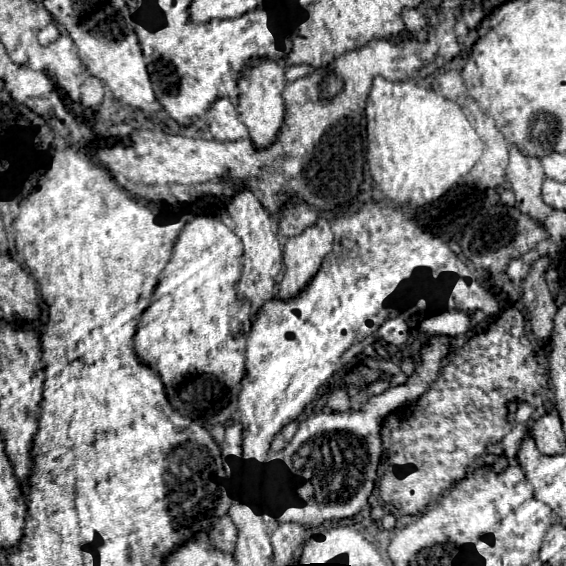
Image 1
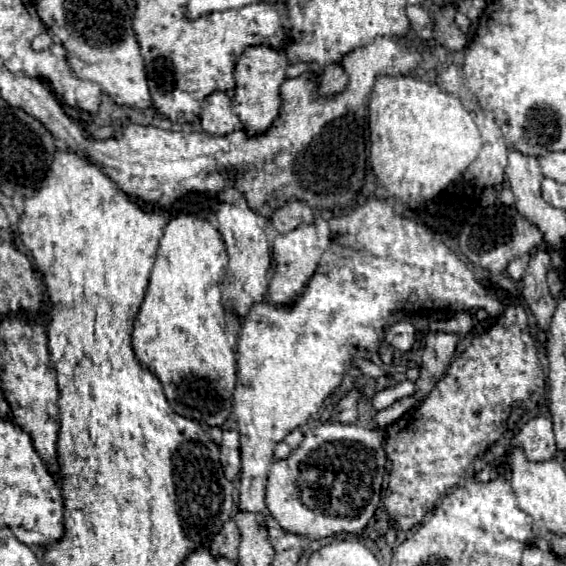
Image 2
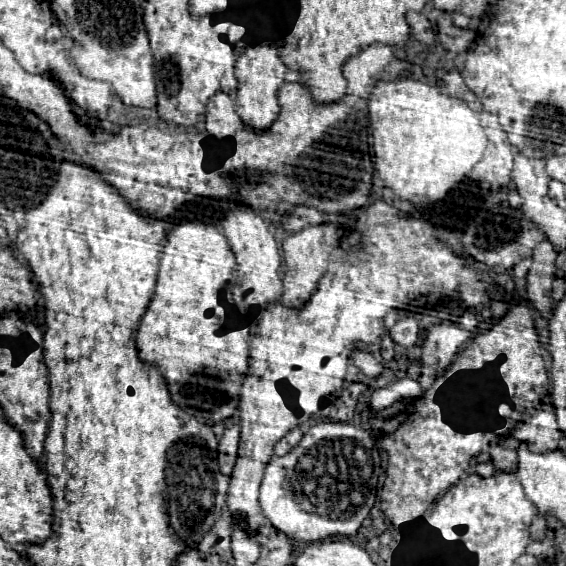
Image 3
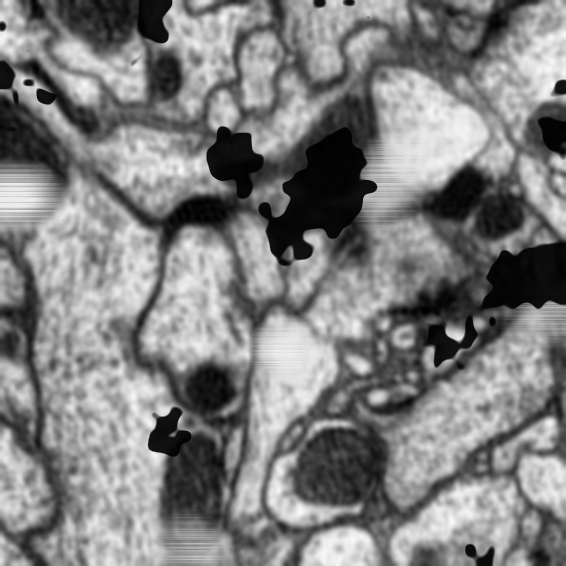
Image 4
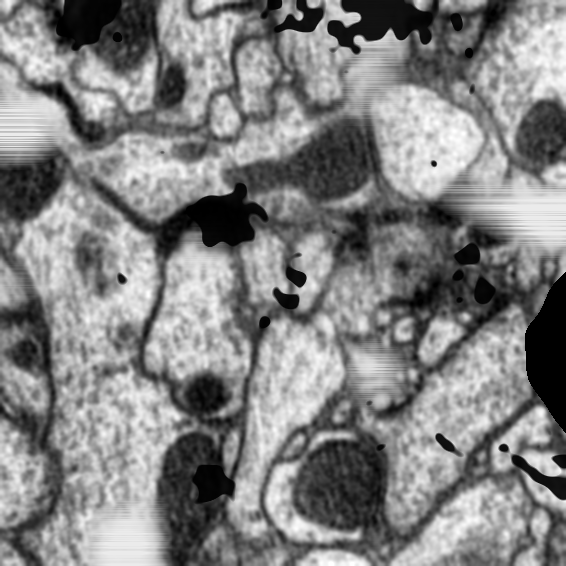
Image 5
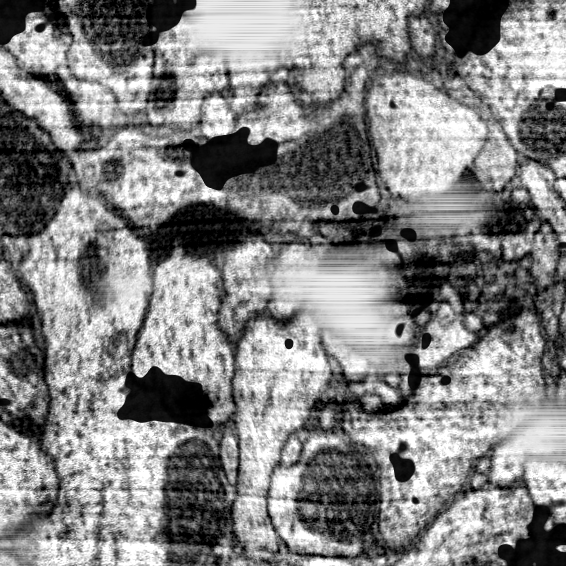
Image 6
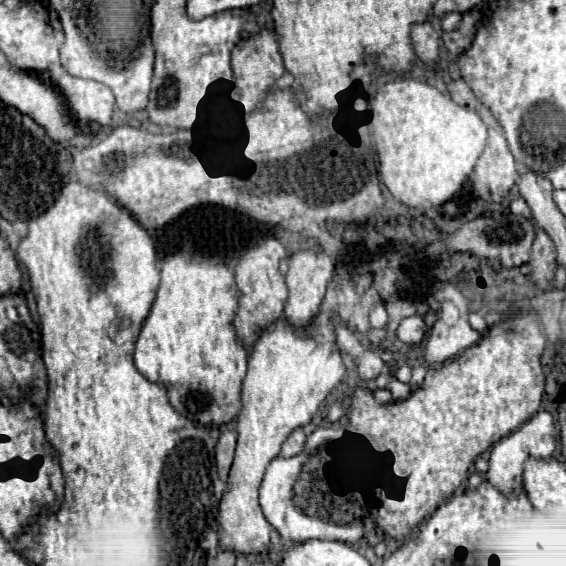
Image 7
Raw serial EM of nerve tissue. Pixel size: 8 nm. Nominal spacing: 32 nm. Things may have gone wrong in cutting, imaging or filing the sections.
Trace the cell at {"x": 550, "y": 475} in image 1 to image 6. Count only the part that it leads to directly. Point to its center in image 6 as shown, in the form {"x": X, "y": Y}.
{"x": 555, "y": 488}

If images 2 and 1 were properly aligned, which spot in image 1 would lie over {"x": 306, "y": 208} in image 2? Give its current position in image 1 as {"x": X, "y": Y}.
{"x": 314, "y": 215}

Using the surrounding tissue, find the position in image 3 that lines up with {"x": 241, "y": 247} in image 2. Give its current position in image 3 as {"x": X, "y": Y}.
{"x": 249, "y": 248}

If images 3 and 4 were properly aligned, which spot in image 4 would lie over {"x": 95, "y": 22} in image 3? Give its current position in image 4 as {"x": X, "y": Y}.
{"x": 80, "y": 14}

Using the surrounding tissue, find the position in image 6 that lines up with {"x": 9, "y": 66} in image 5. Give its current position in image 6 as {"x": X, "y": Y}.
{"x": 6, "y": 52}

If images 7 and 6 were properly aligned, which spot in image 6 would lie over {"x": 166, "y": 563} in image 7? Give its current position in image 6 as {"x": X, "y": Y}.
{"x": 175, "y": 565}

